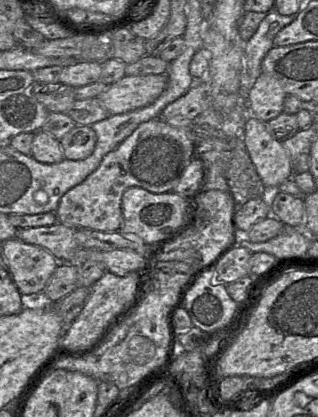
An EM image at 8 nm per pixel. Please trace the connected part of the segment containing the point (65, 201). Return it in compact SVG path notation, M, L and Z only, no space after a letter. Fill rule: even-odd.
M159 117L143 122L114 150L107 153L98 168L83 182L61 197L55 211L57 220L74 229L121 231L121 201L125 190L139 187L154 194L172 192L193 158L191 126L172 126Z

